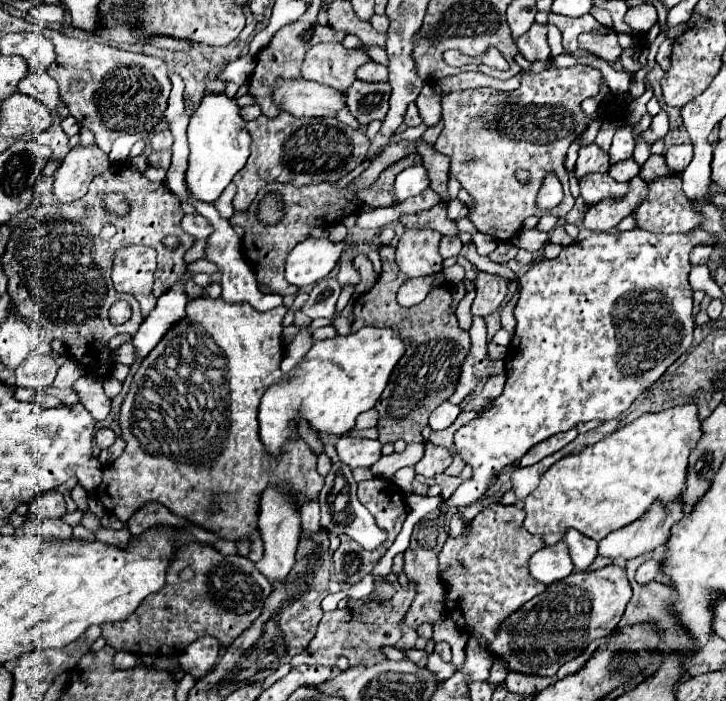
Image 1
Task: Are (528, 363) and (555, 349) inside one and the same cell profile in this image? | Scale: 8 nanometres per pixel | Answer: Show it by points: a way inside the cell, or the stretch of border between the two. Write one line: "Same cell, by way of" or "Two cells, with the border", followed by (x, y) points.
Same cell, by way of (542, 359)

